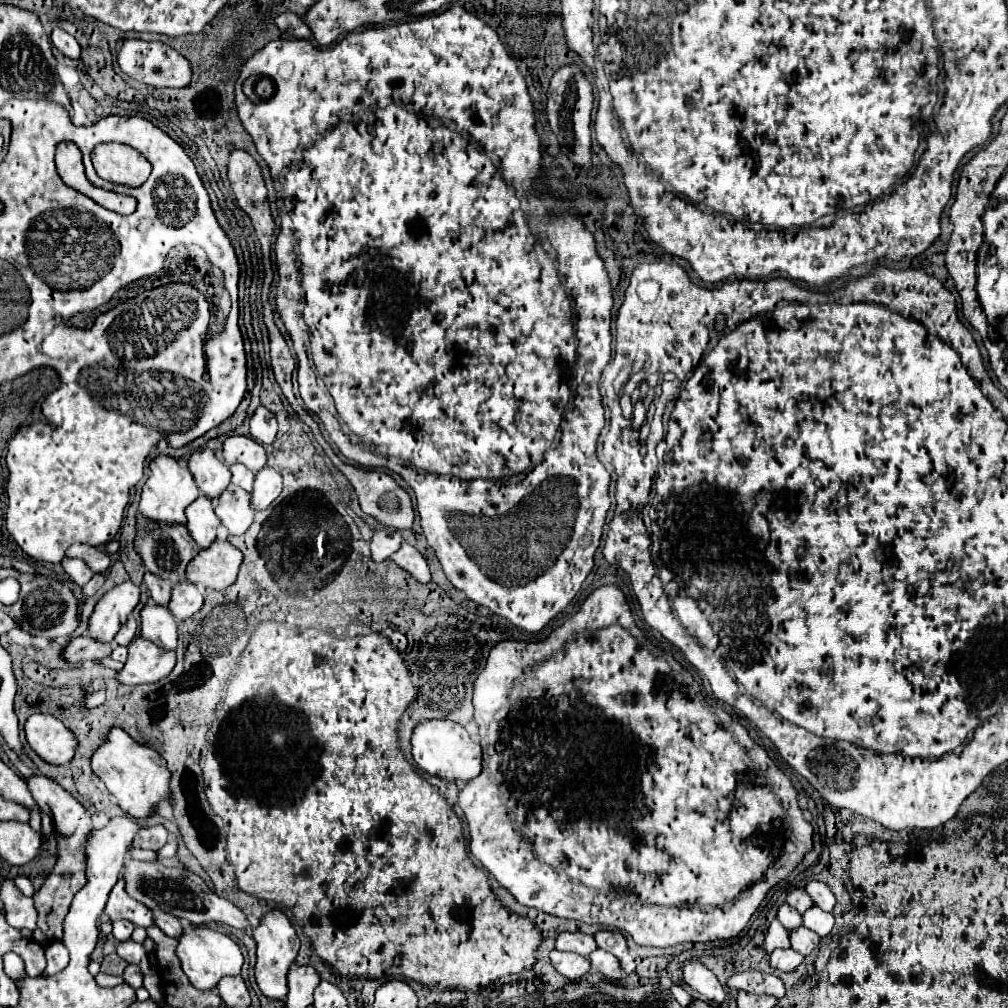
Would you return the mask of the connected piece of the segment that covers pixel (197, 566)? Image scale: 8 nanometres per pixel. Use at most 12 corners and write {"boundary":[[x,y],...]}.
{"boundary":[[215,540],[187,566],[187,580],[225,590],[243,554]]}

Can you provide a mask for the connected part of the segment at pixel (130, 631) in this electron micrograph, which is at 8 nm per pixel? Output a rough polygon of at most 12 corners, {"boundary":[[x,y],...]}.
{"boundary":[[133,616],[121,626],[115,644],[129,646],[135,638],[137,622]]}

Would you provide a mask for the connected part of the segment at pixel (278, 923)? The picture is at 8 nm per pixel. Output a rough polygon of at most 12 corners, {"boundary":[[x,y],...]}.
{"boundary":[[271,908],[253,928],[255,978],[273,1000],[287,996],[299,938]]}

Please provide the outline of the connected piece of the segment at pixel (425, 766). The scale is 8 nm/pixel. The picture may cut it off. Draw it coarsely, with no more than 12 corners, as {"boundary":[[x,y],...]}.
{"boundary":[[451,720],[413,730],[413,760],[429,776],[469,782],[481,746]]}

